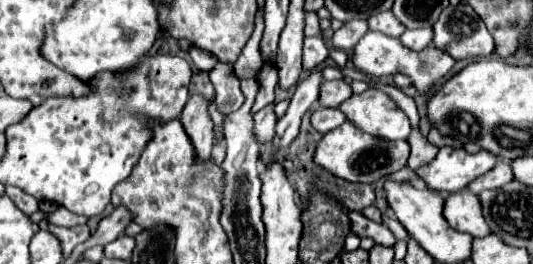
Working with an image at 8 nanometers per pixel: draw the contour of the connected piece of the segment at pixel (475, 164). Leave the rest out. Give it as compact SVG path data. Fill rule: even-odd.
M443 146L429 164L417 168L415 172L431 190L453 194L465 190L469 182L489 172L495 166L495 160L497 158L485 150L469 154L463 148Z

